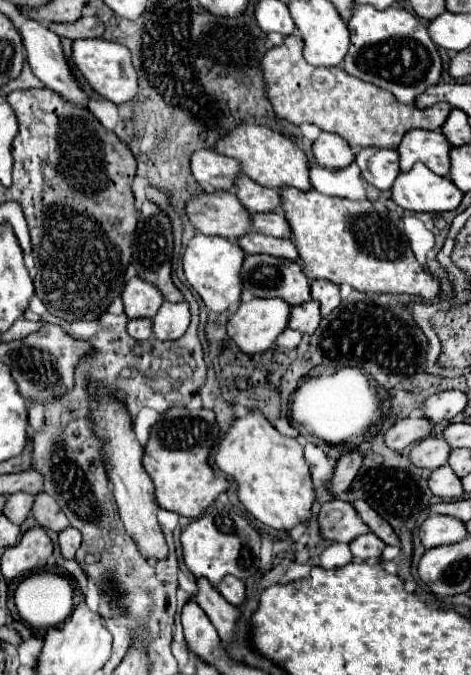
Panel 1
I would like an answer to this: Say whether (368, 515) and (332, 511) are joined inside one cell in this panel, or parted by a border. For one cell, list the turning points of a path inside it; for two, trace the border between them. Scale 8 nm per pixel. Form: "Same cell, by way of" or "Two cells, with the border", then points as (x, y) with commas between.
Two cells, with the border (350, 501), (360, 519), (370, 528), (370, 532)

